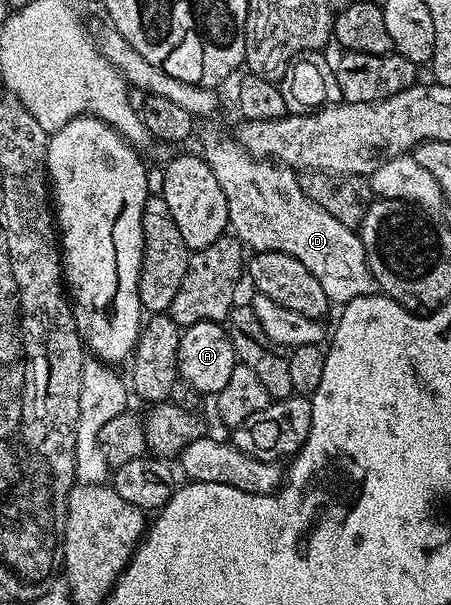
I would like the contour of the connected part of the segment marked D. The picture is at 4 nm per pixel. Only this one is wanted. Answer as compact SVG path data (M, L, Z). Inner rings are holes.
M210 137L200 149L220 183L220 191L224 191L233 236L243 246L250 248L251 245L251 250L280 251L292 255L292 259L300 259L300 263L316 275L320 287L324 287L324 295L328 295L332 303L345 303L375 292L374 276L368 267L361 236L340 223L340 219L332 219L324 207L312 203L312 199L300 191L295 170L269 159L251 157L243 145L233 144Z

